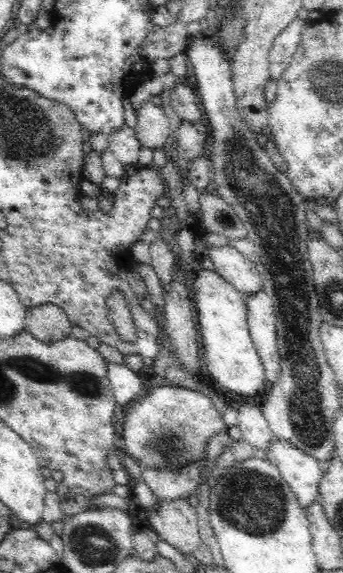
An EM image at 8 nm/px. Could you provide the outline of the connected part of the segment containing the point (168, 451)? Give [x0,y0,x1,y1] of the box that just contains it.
[123,385,229,473]

